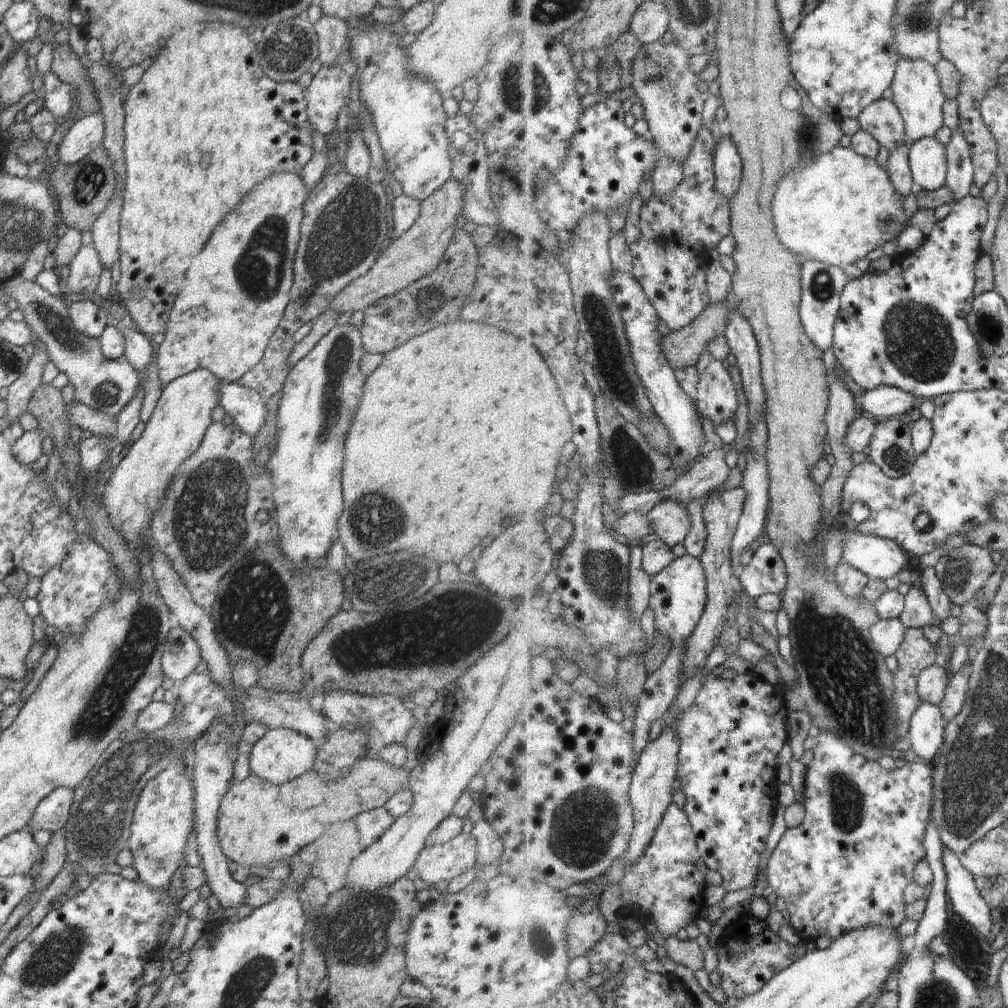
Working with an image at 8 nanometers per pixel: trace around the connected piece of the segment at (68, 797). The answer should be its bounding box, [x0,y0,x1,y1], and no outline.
[28,787,77,833]

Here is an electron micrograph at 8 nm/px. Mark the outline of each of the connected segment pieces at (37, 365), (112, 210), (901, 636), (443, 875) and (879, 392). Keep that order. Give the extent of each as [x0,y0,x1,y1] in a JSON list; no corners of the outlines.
[[7,344,49,424],[92,186,123,268],[871,619,909,657],[412,833,481,884],[855,385,920,420]]

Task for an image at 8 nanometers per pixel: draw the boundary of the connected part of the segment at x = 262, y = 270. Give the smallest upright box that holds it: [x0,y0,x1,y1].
[156,171,309,386]

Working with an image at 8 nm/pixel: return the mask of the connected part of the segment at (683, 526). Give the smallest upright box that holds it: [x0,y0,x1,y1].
[649,499,693,549]

